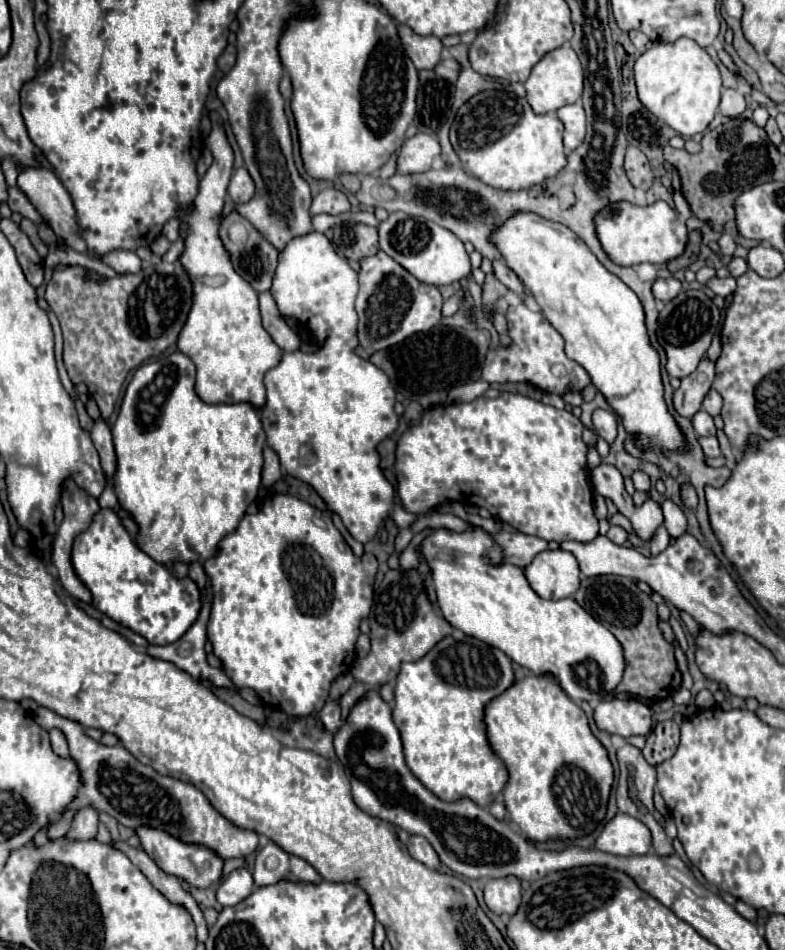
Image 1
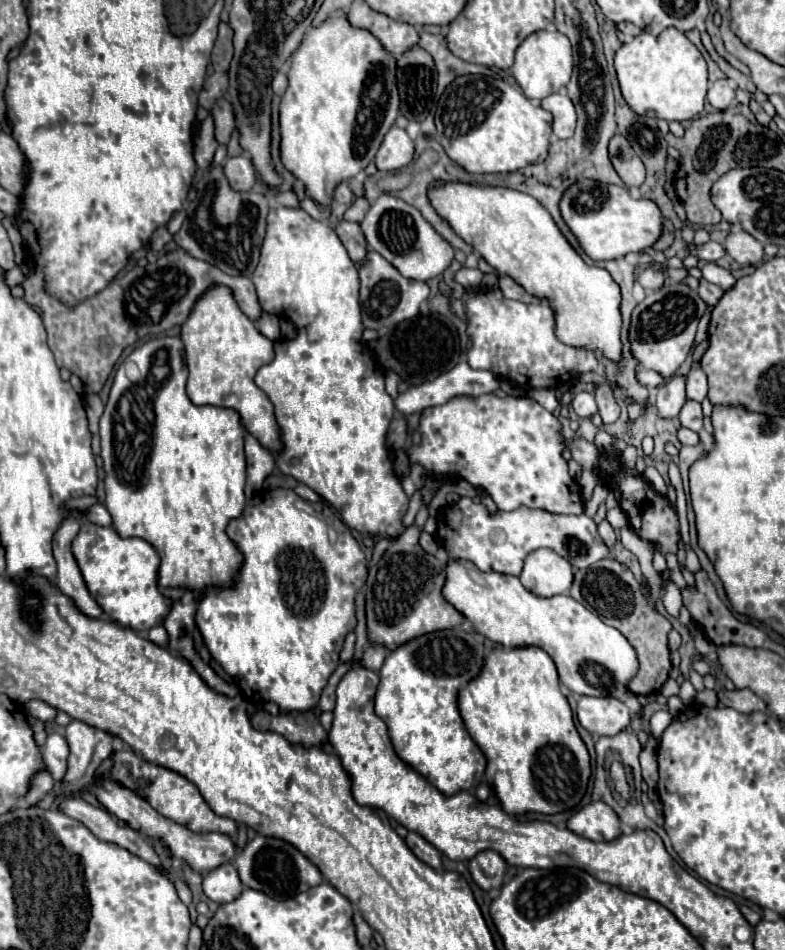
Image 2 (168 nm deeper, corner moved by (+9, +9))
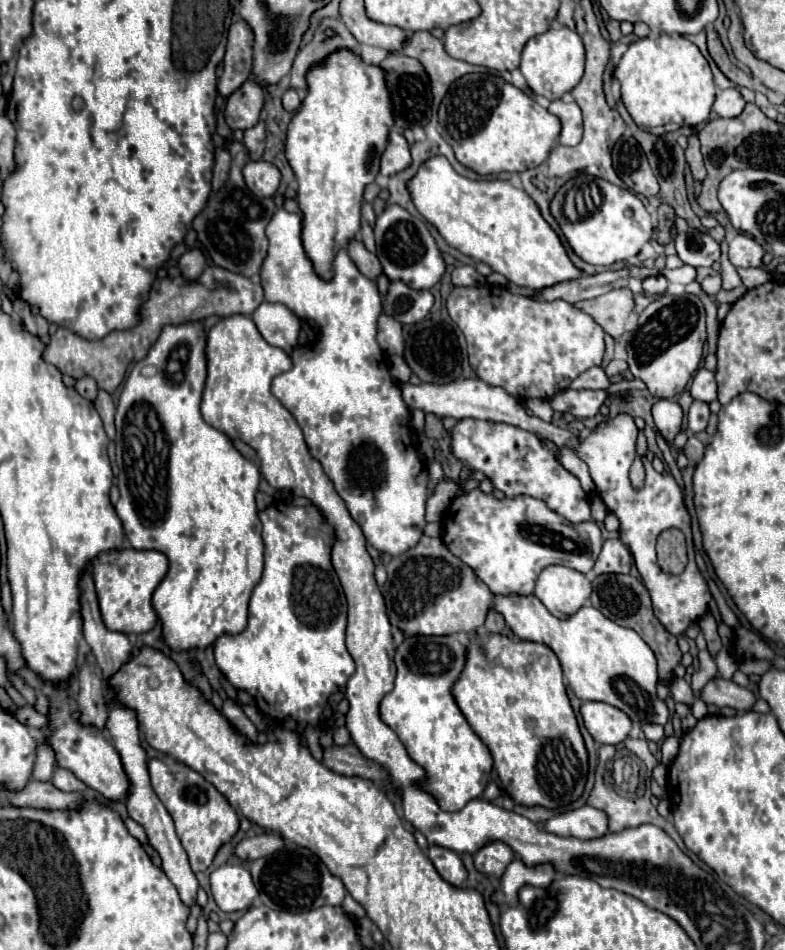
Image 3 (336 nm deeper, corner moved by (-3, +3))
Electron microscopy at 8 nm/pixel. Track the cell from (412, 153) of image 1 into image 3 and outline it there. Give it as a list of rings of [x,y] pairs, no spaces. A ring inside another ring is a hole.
[[[390,131],[388,145],[380,157],[380,173],[394,175],[410,165],[410,145],[398,131]]]

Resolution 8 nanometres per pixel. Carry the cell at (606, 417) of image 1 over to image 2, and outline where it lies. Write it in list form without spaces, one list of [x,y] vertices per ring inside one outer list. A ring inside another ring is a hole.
[[[576,393],[572,397],[572,405],[574,405],[574,411],[578,417],[592,417],[598,413],[598,405],[596,405],[596,399],[592,393]]]

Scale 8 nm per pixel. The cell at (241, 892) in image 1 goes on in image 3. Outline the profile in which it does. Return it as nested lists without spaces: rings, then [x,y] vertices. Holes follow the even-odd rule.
[[[222,865],[214,869],[210,873],[210,887],[216,905],[224,913],[248,909],[258,897],[250,871],[240,865]]]

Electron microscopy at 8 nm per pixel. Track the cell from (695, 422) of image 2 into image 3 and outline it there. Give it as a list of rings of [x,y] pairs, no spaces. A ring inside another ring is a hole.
[[[694,401],[690,411],[688,411],[688,429],[692,433],[698,433],[698,431],[704,431],[706,429],[706,423],[708,423],[708,417],[710,417],[710,409],[704,401]]]

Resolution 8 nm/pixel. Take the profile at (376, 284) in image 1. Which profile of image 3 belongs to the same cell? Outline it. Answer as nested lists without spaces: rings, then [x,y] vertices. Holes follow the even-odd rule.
[[[402,281],[390,283],[388,295],[384,299],[386,313],[394,315],[400,323],[422,321],[432,305],[434,305],[434,297],[430,291],[414,291]]]

